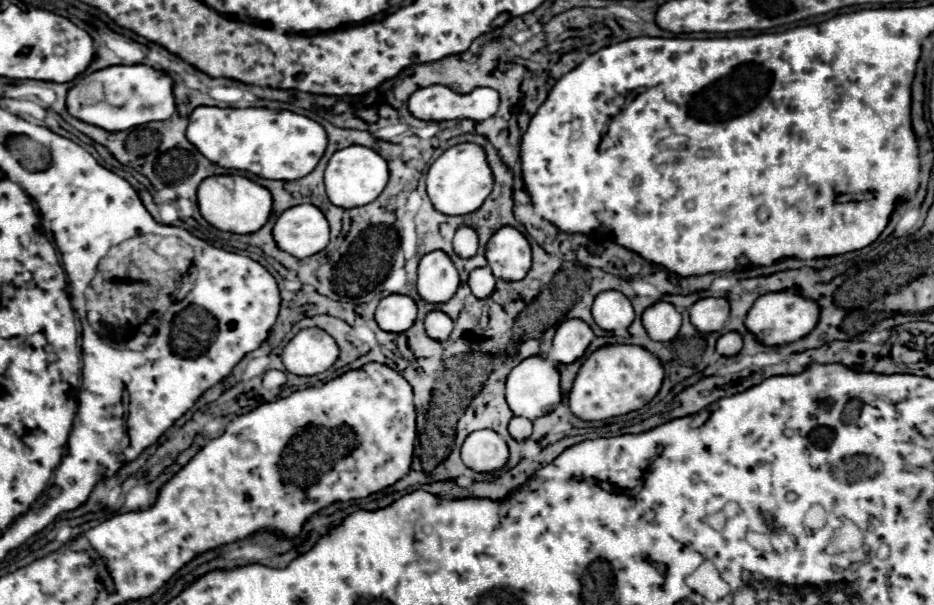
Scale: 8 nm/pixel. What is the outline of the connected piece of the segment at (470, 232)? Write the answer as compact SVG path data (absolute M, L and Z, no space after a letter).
M460 226L454 234L454 252L458 256L464 256L464 258L470 258L474 256L478 250L478 234L474 228L470 226Z

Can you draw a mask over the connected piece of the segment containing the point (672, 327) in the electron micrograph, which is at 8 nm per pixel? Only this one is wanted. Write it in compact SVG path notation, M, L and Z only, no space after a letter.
M658 300L656 304L652 304L644 310L642 324L652 340L668 342L668 340L676 338L680 324L682 324L682 316L674 304Z

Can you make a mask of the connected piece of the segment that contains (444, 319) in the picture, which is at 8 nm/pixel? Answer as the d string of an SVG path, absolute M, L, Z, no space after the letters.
M432 310L428 312L426 320L424 320L424 326L426 326L426 332L428 336L436 338L436 340L446 340L452 332L452 318L440 310Z

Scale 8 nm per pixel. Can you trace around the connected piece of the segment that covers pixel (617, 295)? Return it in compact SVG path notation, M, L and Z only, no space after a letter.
M606 290L596 296L592 306L592 316L596 324L604 330L628 328L634 320L634 308L622 292Z

